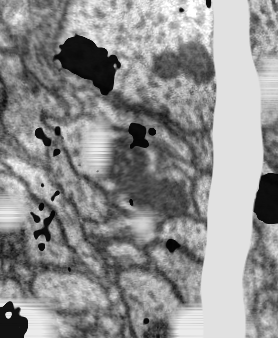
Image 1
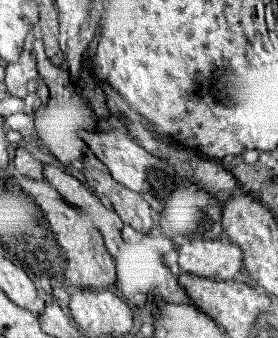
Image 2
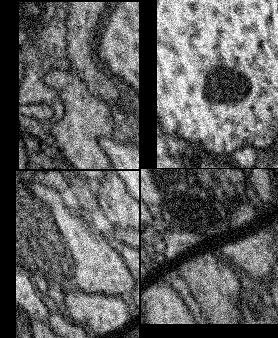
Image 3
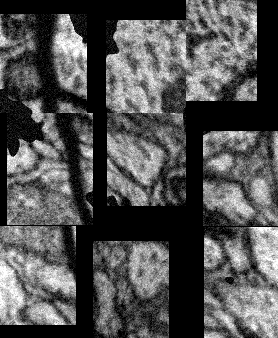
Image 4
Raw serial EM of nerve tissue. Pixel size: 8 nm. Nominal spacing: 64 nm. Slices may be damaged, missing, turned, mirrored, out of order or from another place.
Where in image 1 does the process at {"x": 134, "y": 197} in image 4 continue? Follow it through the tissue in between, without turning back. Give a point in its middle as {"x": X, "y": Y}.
{"x": 91, "y": 203}

